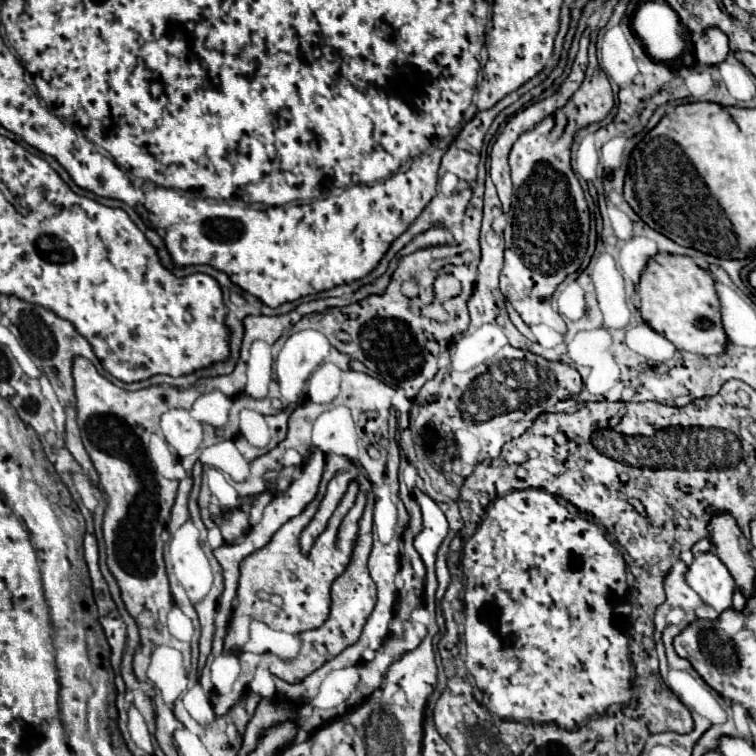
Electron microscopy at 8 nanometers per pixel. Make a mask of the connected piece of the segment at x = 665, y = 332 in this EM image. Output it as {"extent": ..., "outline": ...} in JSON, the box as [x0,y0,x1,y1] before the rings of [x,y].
{"extent":[636,252,726,356],"outline":[[[658,252],[652,256],[636,286],[640,296],[642,320],[660,336],[670,340],[678,350],[712,356],[724,352],[726,334],[720,324],[720,302],[712,276],[696,266],[688,256]]]}

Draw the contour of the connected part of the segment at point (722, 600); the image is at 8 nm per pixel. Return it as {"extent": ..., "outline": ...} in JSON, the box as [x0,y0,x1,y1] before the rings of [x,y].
{"extent":[686,552,734,612],"outline":[[[714,552],[694,556],[694,562],[686,570],[686,582],[716,612],[724,612],[732,606],[734,578]]]}

